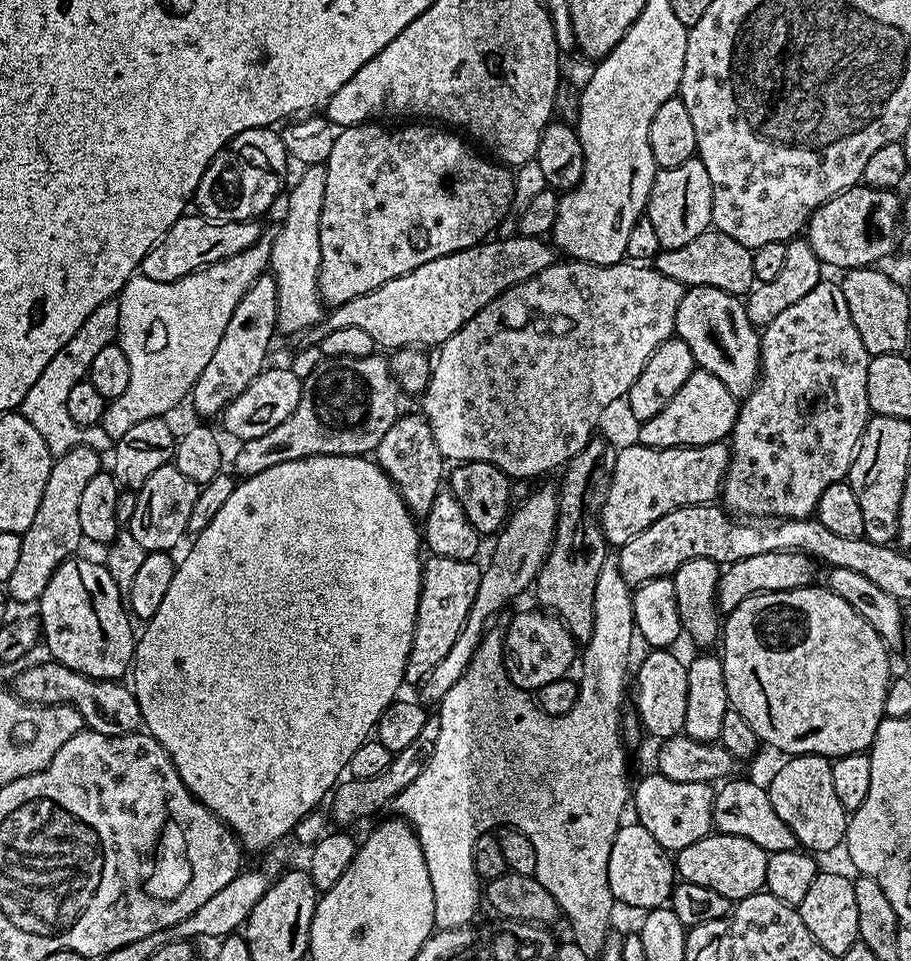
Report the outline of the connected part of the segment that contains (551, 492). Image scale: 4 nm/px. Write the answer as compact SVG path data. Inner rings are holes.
M555 483L540 484L524 501L511 509L503 528L495 537L496 549L492 552L492 561L483 565L478 582L478 594L474 598L474 606L470 606L470 614L466 614L466 626L462 626L462 634L458 634L453 649L442 658L434 670L421 681L419 699L426 704L438 704L446 696L447 691L462 678L474 651L482 642L488 619L495 612L500 612L515 596L531 589L536 582L536 575L548 556L552 539L556 533L558 518L558 488Z

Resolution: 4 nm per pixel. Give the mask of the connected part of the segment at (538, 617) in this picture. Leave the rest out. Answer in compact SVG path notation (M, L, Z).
M547 610L520 612L504 632L504 665L506 674L514 686L532 694L536 689L547 686L555 680L563 680L569 675L576 660L577 640L558 617Z

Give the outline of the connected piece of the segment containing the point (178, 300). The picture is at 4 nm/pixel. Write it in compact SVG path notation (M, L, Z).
M324 164L307 165L302 170L288 196L286 212L272 246L262 238L254 246L174 282L154 282L137 274L124 283L118 297L118 343L130 362L130 386L126 386L126 394L111 401L105 410L102 427L106 434L115 438L126 434L130 426L146 422L146 418L167 417L171 408L189 399L198 374L206 370L218 342L222 342L222 330L226 330L230 314L242 302L242 294L269 269L278 286L276 326L281 335L299 335L323 319L319 285L325 170Z

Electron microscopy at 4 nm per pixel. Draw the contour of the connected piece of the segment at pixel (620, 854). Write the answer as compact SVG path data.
M639 822L621 823L618 834L614 834L614 846L610 846L610 866L608 867L608 885L613 901L617 905L625 904L628 908L640 908L639 910L651 910L663 908L672 899L672 890L678 883L676 865L673 857L658 841L652 837L650 830Z

